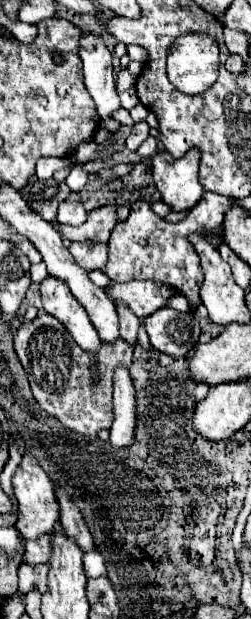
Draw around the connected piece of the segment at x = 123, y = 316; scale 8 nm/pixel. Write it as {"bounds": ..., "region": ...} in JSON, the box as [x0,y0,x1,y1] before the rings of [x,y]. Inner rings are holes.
{"bounds":[116,304,140,348],"region":[[[116,304],[116,308],[118,308],[118,316],[120,316],[120,338],[126,340],[134,348],[134,344],[138,342],[136,334],[138,334],[138,328],[140,328],[140,324],[138,324],[140,320],[128,310],[128,306]]]}

